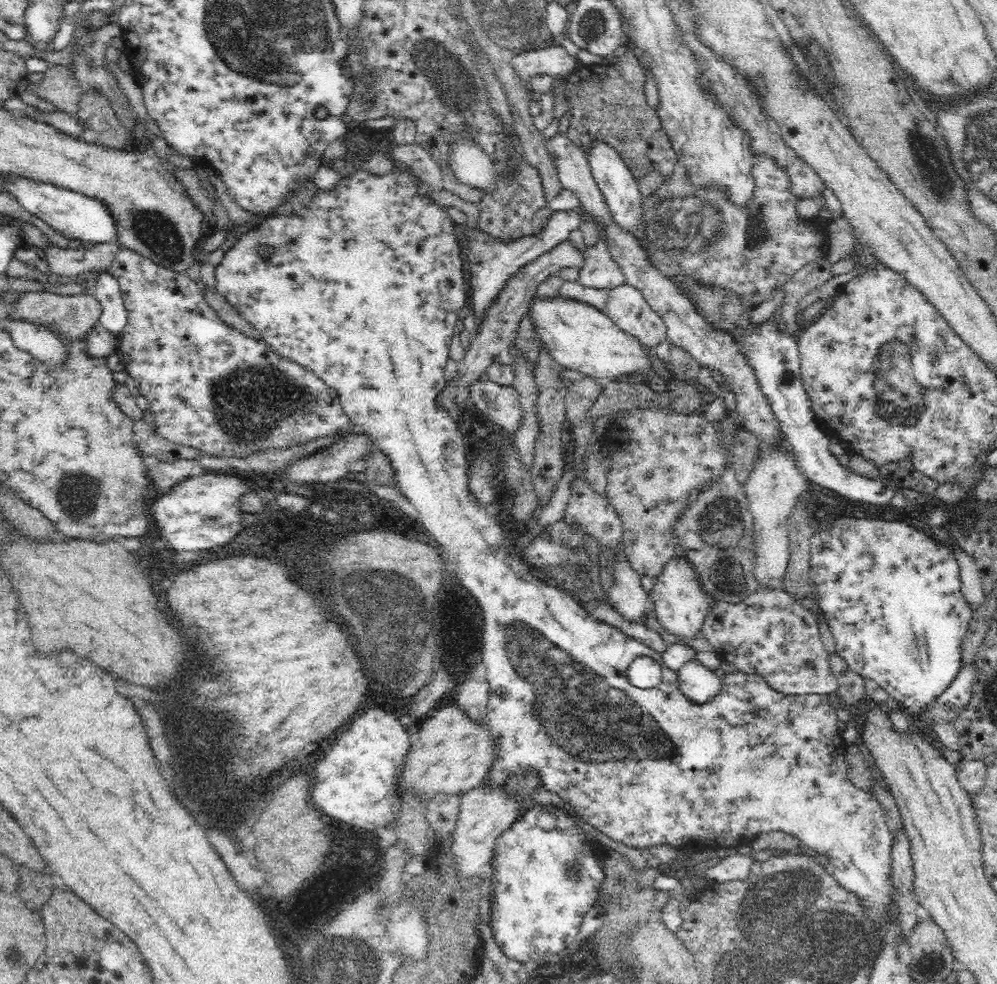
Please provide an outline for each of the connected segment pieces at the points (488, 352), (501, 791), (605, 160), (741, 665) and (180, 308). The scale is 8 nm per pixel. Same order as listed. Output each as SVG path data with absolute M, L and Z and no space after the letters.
M565 240L557 244L552 250L536 257L536 260L529 262L508 280L508 284L504 285L496 300L486 309L482 324L469 344L469 350L459 358L457 374L454 376L454 380L446 382L446 386L438 394L436 399L438 399L438 405L442 405L442 410L446 410L456 416L462 414L463 409L460 406L462 406L462 402L469 400L471 382L478 379L482 372L486 372L488 366L494 362L494 358L504 348L510 349L512 342L516 338L520 320L527 314L537 288L551 275L557 275L561 268L581 269L583 264L584 255L570 243L570 240Z
M486 779L482 785L461 794L460 801L459 815L452 834L451 851L455 858L457 876L471 878L482 875L485 869L489 869L498 837L517 821L517 810L521 800L506 792L504 785L492 788Z
M592 142L586 156L588 157L588 163L590 163L590 169L592 169L592 175L594 175L594 181L597 182L599 189L602 191L613 219L620 227L636 237L645 250L647 242L643 233L642 217L644 211L642 211L642 195L639 191L639 181L634 179L631 171L622 161L622 157L610 144Z
M760 588L757 591L754 591L752 595L748 595L744 600L742 600L742 602L739 603L729 603L726 601L712 602L712 606L709 609L709 614L705 617L705 622L703 623L700 635L708 640L710 645L712 645L712 648L714 648L716 655L718 655L720 659L736 665L735 668L737 668L738 671L756 673L763 676L764 681L766 681L770 688L782 694L790 694L791 696L794 694L811 693L828 695L837 691L839 688L839 683L837 682L837 679L829 666L829 654L824 649L824 644L820 638L817 620L810 610L804 609L800 599L792 597L792 595L788 594L788 592L785 590Z
M121 247L112 261L108 273L119 283L121 295L127 310L126 326L119 334L120 360L124 364L124 370L139 384L139 394L144 396L150 405L147 410L153 414L153 432L164 439L180 443L182 445L196 448L208 456L230 458L232 456L244 458L246 455L253 455L262 451L272 451L277 448L286 449L295 447L297 444L305 443L314 438L324 436L335 436L336 438L349 434L354 424L350 420L342 405L339 403L339 392L330 388L322 378L316 376L310 369L294 362L293 360L281 357L272 350L264 341L248 338L238 329L226 324L216 314L213 308L206 302L203 291L198 289L197 282L191 280L186 274L170 270L153 260L142 256L140 253L128 247Z

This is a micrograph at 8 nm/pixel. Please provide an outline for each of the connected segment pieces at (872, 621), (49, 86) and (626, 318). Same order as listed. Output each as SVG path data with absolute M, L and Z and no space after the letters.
M842 517L834 520L833 525L827 531L816 532L810 538L810 560L809 560L809 582L822 610L823 616L830 627L834 641L836 641L836 652L848 664L850 669L860 674L865 680L874 680L888 695L894 697L900 708L906 709L910 719L922 713L929 704L935 702L948 690L958 671L962 668L962 642L968 632L968 626L974 612L965 601L961 591L961 578L959 575L959 564L954 557L954 551L948 544L934 540L926 533L925 529L915 528L906 521L886 521L875 517L874 519Z
M50 65L43 73L44 78L35 87L37 96L53 104L57 110L76 116L82 88L71 65Z
M630 284L609 290L604 311L614 324L647 347L655 348L667 340L664 321L648 306L642 292Z

